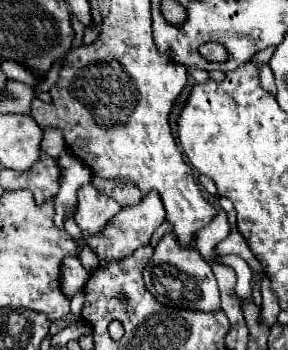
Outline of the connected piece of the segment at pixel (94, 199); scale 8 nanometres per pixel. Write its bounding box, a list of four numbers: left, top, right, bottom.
[75,181,121,233]

